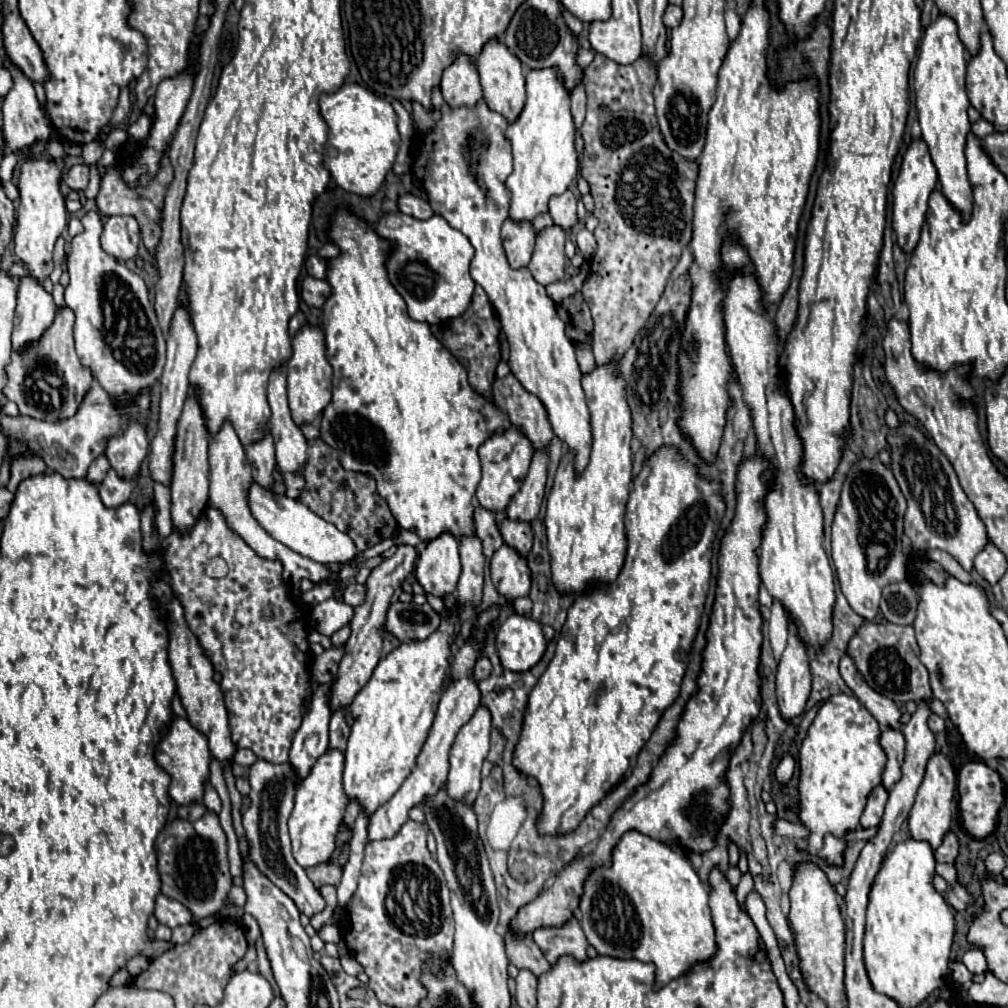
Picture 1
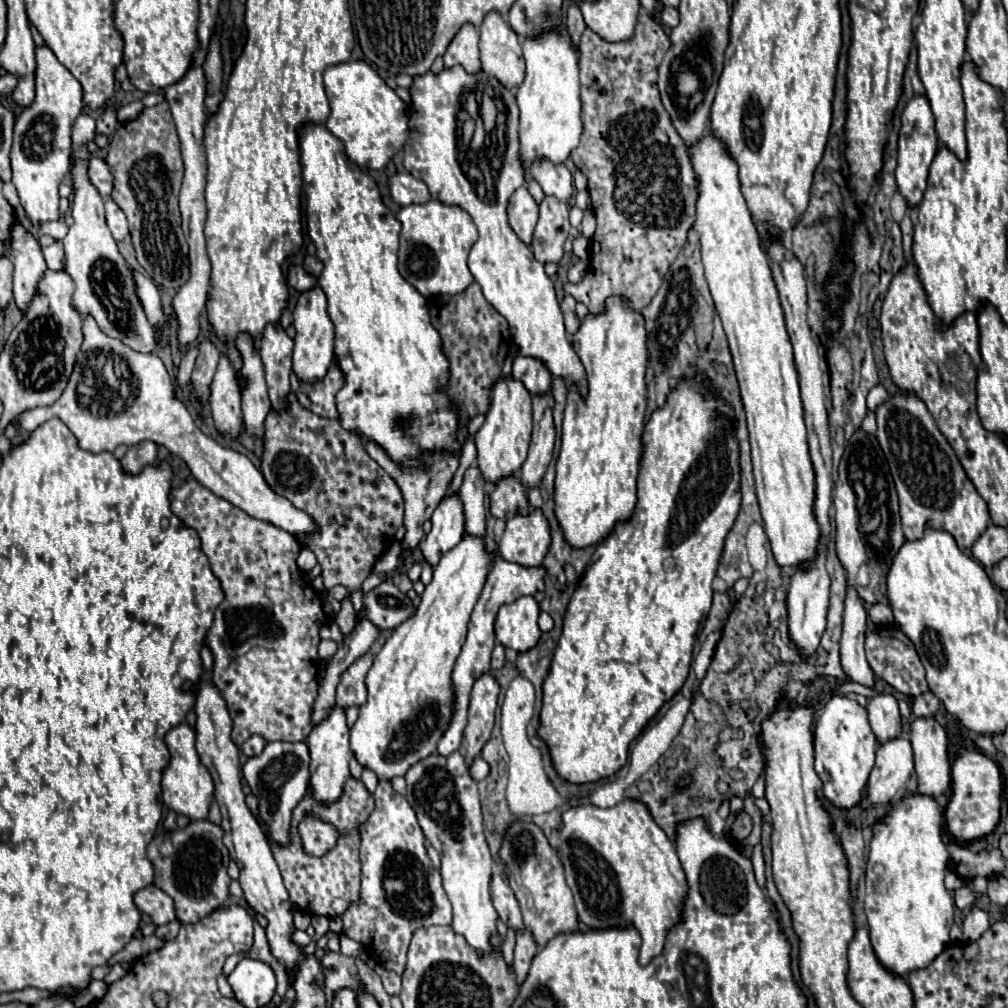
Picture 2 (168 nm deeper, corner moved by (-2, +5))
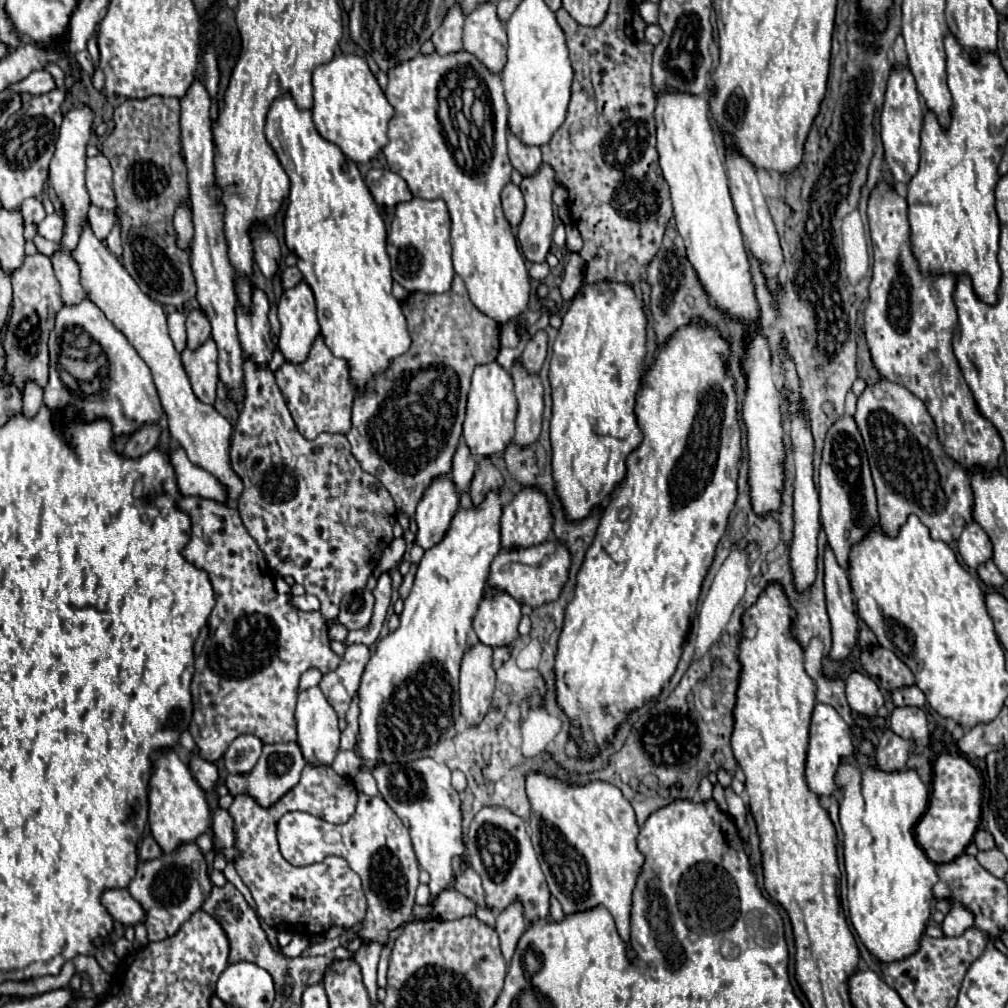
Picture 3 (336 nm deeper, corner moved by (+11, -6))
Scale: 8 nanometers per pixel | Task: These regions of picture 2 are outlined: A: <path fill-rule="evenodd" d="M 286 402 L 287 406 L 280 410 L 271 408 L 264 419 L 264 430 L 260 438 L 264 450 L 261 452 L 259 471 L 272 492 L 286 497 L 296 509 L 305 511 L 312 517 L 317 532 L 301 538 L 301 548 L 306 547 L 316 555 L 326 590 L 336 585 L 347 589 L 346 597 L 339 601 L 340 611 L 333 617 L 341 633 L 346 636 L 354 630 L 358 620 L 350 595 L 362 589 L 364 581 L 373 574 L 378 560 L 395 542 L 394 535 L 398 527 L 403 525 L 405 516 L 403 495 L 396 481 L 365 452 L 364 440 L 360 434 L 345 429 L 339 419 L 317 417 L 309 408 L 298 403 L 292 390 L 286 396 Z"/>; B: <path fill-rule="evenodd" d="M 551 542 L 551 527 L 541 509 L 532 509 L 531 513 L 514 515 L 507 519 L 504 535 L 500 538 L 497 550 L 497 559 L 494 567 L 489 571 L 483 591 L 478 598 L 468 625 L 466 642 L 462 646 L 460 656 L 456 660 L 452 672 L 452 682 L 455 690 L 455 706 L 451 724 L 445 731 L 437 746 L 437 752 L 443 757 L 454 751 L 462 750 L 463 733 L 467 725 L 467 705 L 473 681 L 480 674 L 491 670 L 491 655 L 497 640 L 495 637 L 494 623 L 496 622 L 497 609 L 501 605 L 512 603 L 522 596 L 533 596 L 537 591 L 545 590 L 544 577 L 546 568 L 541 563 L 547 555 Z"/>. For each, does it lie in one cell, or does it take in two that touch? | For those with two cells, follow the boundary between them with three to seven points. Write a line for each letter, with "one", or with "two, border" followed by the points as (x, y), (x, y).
A: one
B: two, border (497, 555), (523, 565), (540, 566)

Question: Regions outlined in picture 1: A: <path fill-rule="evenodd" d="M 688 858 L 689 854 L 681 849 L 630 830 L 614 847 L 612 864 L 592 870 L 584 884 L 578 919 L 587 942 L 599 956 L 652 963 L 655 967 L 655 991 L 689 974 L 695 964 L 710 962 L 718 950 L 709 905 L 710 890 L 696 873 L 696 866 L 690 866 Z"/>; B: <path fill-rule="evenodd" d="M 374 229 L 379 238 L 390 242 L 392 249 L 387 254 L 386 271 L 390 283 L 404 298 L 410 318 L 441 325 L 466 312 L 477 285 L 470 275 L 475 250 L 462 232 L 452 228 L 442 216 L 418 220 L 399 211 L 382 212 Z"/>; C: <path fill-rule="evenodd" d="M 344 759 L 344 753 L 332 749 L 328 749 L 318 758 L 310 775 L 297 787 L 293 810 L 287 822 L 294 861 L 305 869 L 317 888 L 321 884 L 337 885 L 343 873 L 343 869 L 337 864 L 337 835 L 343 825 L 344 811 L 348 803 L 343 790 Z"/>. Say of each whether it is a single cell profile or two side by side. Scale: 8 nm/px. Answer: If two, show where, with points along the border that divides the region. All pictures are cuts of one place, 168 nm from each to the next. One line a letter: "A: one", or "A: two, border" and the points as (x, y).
A: one
B: one
C: two, border (337, 851), (327, 863), (305, 869)

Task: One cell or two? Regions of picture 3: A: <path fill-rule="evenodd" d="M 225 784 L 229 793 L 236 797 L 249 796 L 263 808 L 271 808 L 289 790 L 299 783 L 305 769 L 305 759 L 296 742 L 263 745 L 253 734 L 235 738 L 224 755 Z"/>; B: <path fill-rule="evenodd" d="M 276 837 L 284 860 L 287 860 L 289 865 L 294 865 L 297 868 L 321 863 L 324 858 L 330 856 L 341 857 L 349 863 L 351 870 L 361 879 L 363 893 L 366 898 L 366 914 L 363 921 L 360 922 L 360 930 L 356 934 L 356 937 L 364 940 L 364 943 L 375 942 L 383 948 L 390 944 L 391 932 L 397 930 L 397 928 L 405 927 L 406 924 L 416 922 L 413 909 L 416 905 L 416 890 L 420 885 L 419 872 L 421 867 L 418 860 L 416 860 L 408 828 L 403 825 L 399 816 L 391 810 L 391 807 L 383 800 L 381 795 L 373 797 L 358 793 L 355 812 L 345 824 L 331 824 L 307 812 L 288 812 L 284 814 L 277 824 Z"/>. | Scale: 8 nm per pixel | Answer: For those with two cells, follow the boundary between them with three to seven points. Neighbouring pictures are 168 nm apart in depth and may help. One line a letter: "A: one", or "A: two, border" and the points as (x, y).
A: two, border (263, 745), (258, 759), (250, 770), (244, 773), (227, 773)
B: one

